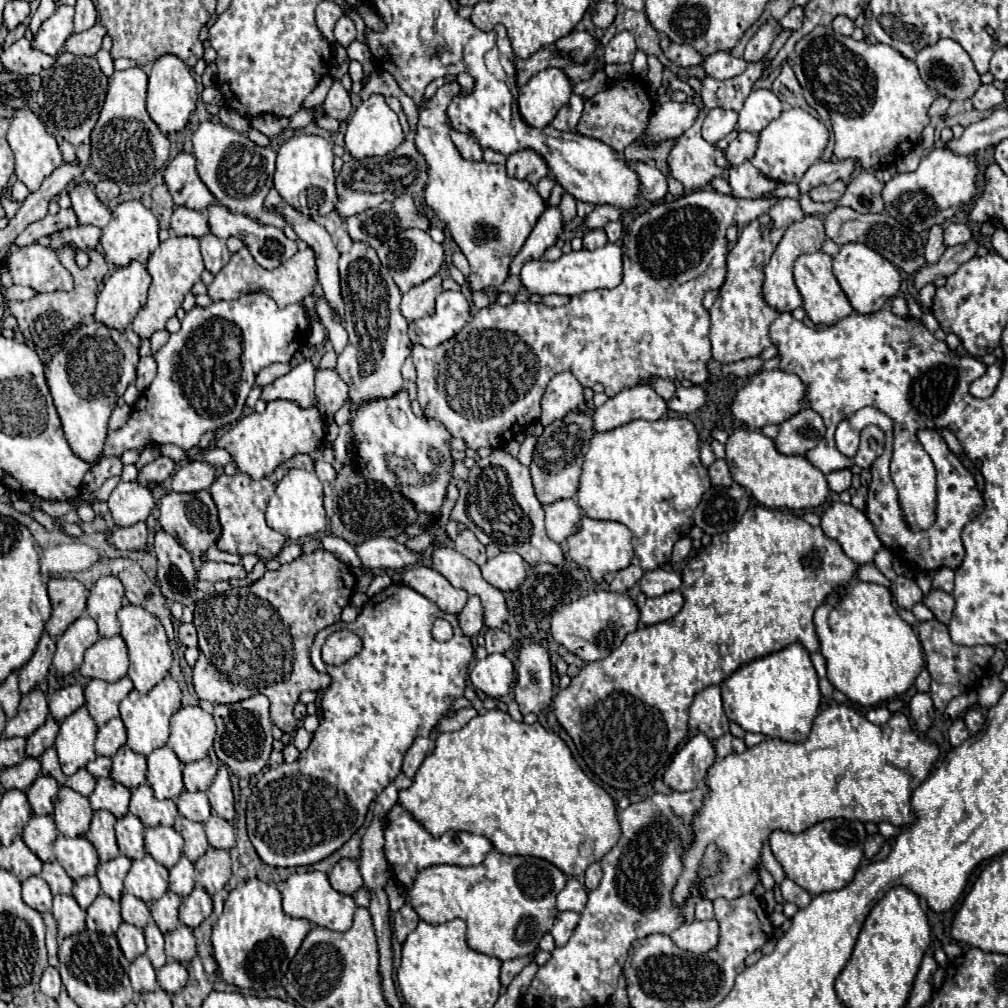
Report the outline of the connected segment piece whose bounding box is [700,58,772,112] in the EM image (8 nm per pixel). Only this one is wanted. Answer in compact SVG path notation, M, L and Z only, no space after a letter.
M760 60L760 62L750 62L748 68L730 80L714 80L714 78L704 78L702 80L702 100L704 106L710 108L726 108L738 112L746 100L746 96L752 92L752 84L762 76L766 68L770 68L772 60Z

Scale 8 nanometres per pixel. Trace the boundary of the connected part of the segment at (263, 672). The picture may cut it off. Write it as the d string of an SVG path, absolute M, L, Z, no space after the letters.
M316 550L316 554L302 554L298 556L296 560L292 560L290 564L282 564L278 570L274 572L266 572L260 580L248 584L248 586L240 586L240 588L232 588L228 594L206 594L204 598L200 598L196 602L196 610L194 610L194 626L198 630L198 650L200 650L200 656L196 660L196 666L194 666L194 672L192 672L192 684L194 684L194 690L198 694L200 700L208 700L212 704L232 704L232 702L240 702L244 698L250 698L254 694L264 694L268 700L270 700L270 718L272 722L282 730L282 732L296 732L298 728L298 722L294 720L292 716L292 710L298 702L298 696L304 692L304 690L312 690L312 688L328 688L330 684L330 678L328 674L320 674L318 670L314 670L314 666L310 664L308 660L308 650L314 642L314 636L326 628L328 624L334 624L340 620L340 612L342 612L342 606L344 602L350 602L350 596L352 596L352 586L356 586L356 578L354 578L354 572L344 564L340 562L332 552L326 552L326 550Z

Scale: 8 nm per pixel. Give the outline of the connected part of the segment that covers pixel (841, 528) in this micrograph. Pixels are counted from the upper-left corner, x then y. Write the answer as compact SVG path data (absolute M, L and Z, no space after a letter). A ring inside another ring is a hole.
M830 502L820 516L820 528L828 538L836 538L844 554L856 564L872 562L882 548L872 522L852 504Z

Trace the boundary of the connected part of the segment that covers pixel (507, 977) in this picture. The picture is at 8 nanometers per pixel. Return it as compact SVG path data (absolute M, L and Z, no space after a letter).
M524 956L524 958L514 958L514 960L508 960L508 962L502 962L502 968L500 968L500 984L504 988L520 972L520 966L524 966L524 962L528 962L528 958L532 958L532 956Z

